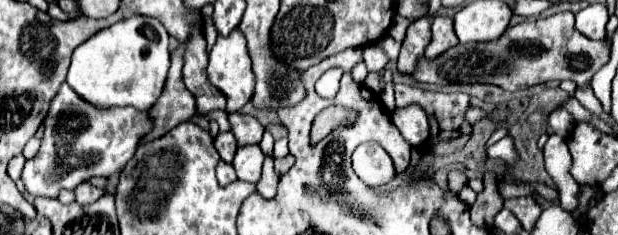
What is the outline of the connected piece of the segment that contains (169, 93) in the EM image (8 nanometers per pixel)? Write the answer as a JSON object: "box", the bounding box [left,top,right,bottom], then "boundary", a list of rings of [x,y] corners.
{"box":[142,42,196,142],"boundary":[[[186,42],[180,44],[180,48],[172,54],[172,66],[168,72],[166,88],[156,102],[156,106],[148,112],[152,118],[152,130],[142,138],[142,142],[150,142],[158,136],[164,136],[168,130],[178,126],[180,122],[190,120],[196,114],[194,106],[194,96],[186,90],[182,82],[182,52],[184,52]]]}

